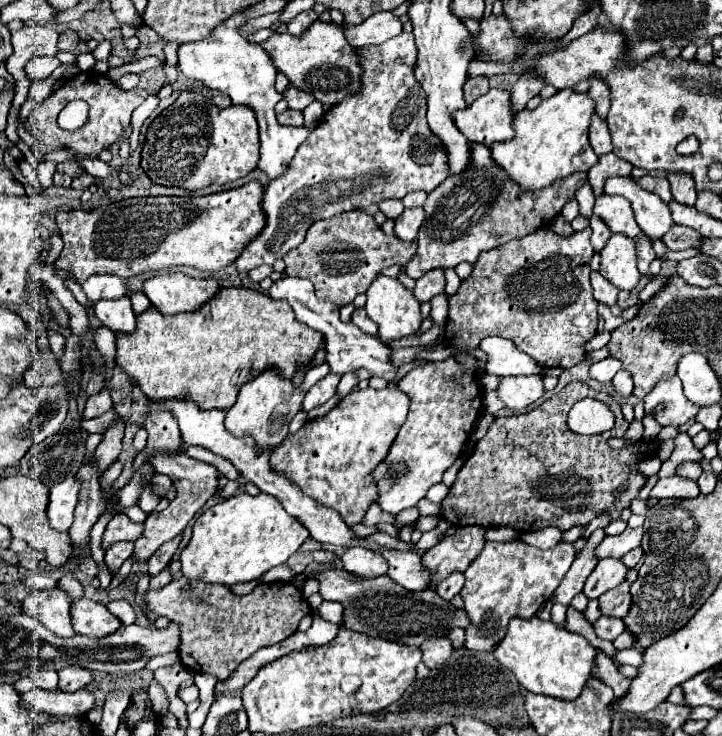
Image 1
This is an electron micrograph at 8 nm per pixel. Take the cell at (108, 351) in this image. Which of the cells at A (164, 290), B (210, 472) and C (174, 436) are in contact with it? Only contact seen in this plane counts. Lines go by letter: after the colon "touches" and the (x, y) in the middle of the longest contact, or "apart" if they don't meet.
A: apart
B: apart
C: apart

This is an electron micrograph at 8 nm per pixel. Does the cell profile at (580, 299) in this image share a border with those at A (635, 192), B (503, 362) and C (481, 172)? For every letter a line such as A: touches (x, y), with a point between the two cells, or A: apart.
A: apart
B: touches (514, 346)
C: touches (508, 242)

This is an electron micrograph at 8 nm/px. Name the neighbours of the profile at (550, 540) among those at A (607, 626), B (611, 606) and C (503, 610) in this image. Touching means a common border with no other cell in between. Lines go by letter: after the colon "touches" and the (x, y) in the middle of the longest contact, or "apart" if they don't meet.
A: apart
B: apart
C: touches (537, 547)

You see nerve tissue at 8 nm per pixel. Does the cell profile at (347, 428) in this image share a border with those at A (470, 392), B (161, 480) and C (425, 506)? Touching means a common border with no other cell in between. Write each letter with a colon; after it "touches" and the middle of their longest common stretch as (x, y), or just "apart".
A: touches (394, 439)
B: apart
C: apart

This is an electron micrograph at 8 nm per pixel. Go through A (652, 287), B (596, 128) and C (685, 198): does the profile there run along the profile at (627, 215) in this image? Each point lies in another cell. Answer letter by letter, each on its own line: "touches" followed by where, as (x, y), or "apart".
A: apart
B: apart
C: apart

